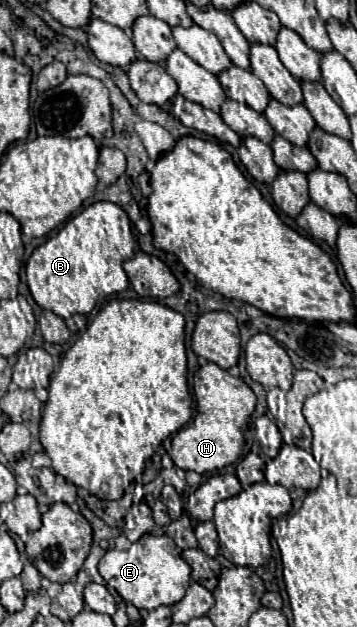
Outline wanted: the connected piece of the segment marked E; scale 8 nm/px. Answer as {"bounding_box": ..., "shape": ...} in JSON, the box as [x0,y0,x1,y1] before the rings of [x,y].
{"bounding_box":[99,534,191,610],"shape":[[[145,534],[133,542],[129,550],[109,550],[99,562],[99,572],[109,588],[115,588],[125,602],[133,604],[139,610],[155,610],[163,604],[171,606],[179,602],[191,584],[191,568],[181,558],[181,550],[173,538],[167,534]]]}

